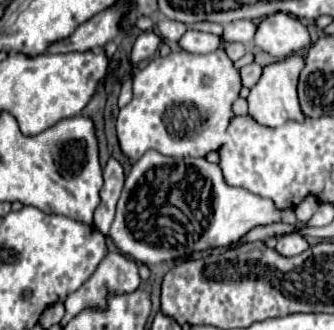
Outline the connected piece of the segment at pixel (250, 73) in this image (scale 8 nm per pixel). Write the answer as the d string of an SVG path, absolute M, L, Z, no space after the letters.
M249 63L249 65L245 65L245 67L241 67L241 83L243 83L243 87L253 87L257 81L259 81L259 77L261 77L261 65L257 65L257 63Z

